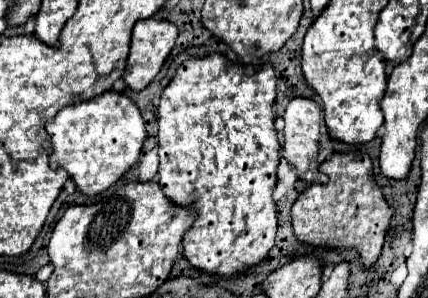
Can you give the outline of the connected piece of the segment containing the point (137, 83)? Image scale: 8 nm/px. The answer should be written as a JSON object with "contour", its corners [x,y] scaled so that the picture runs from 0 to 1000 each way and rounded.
{"contour":[[[350,57],[313,84],[299,218],[285,258],[308,305],[332,305],[350,285],[397,185],[411,124],[411,84],[379,64]]]}

